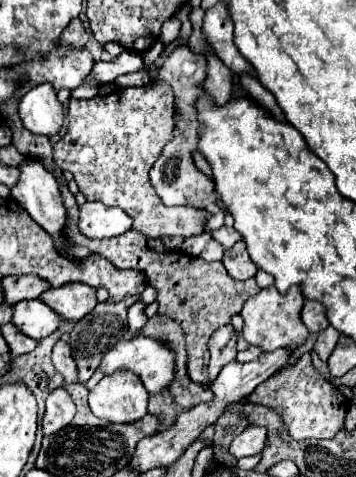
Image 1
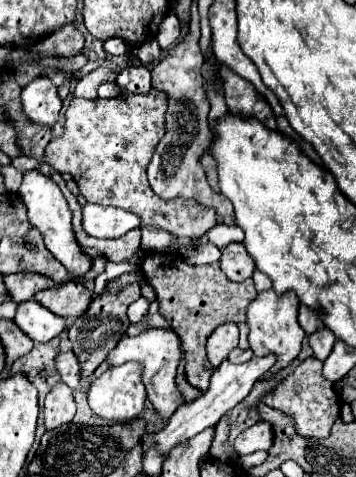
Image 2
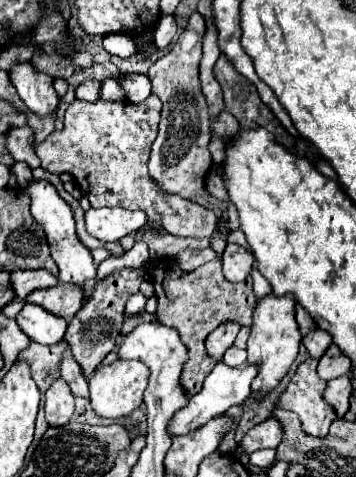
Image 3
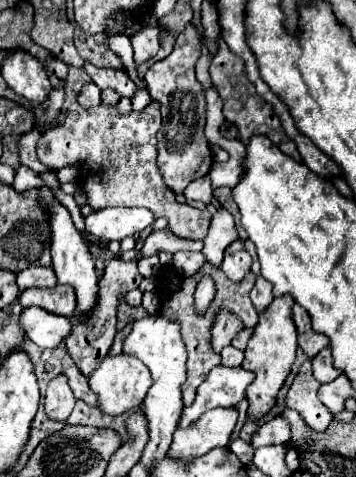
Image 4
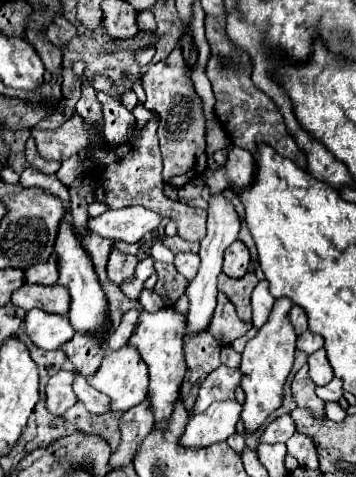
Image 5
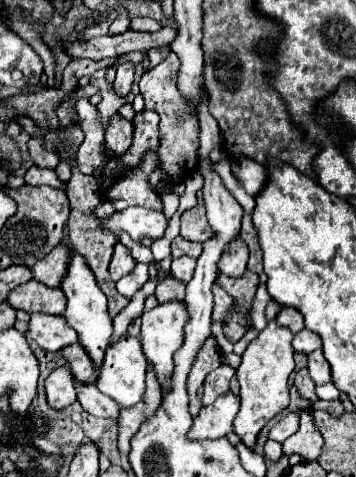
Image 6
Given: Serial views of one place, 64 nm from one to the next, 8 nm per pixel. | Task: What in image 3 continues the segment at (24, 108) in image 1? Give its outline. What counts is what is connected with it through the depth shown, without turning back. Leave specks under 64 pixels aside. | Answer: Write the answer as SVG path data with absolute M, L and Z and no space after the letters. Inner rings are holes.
M30 62L14 64L10 70L10 82L16 88L18 96L24 100L24 104L40 114L52 114L58 106L58 94L52 86L52 78L44 72L38 72Z

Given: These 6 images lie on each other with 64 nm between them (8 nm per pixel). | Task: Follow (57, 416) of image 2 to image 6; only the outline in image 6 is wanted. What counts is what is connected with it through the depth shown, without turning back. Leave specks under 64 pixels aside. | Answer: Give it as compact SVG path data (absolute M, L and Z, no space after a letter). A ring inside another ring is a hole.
M66 366L56 368L46 378L46 394L48 394L48 404L56 410L64 410L76 400L76 382Z

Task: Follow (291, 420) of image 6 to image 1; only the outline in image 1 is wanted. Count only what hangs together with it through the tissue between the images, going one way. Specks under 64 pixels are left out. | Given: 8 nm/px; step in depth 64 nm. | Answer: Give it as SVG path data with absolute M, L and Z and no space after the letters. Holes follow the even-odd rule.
M248 426L242 434L238 434L232 444L230 444L230 452L234 458L244 458L244 456L252 456L264 450L266 446L266 434L268 430L264 426Z

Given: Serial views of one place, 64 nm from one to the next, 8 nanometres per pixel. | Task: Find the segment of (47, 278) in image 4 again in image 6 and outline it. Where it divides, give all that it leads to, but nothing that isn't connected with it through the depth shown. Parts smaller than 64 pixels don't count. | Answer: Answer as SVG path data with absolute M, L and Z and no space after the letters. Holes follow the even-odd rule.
M60 242L60 246L56 246L48 256L44 256L44 260L36 262L32 266L32 272L34 272L34 280L50 286L50 288L56 288L60 286L62 278L66 276L68 272L68 258L72 254L72 248L68 242Z

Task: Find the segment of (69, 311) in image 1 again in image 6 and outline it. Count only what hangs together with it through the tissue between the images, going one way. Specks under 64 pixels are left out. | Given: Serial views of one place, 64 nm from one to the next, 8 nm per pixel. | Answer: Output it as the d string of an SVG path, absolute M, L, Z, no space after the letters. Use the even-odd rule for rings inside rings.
M30 280L22 286L16 286L6 302L14 310L24 310L28 314L62 314L66 308L66 296L60 288L48 288L42 282Z

